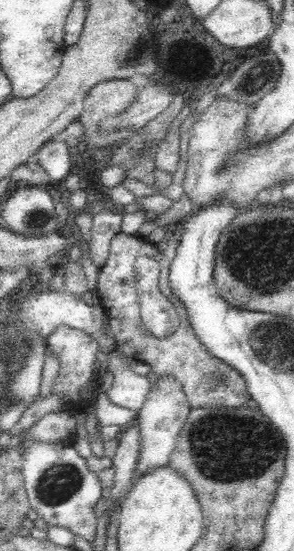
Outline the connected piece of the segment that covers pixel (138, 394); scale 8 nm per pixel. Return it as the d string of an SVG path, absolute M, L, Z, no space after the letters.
M116 353L108 361L108 370L113 373L113 386L106 392L115 406L139 410L152 389L146 376L129 369L129 357Z

